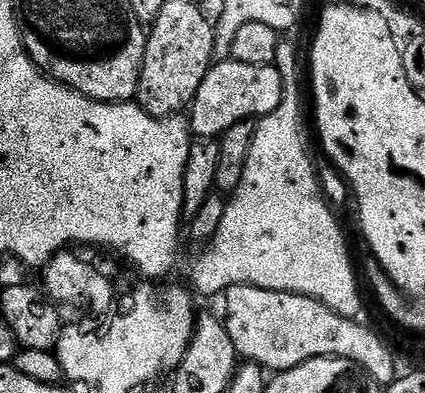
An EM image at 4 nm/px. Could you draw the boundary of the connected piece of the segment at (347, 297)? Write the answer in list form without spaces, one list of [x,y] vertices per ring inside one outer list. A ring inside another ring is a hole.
[[[286,39],[278,42],[274,64],[282,72],[282,87],[284,90],[282,102],[280,107],[276,107],[276,111],[272,111],[257,122],[254,131],[254,142],[248,155],[248,163],[244,167],[244,179],[240,179],[236,192],[229,198],[226,216],[220,223],[214,237],[201,250],[203,251],[202,258],[195,263],[194,270],[190,273],[191,279],[194,280],[195,286],[193,285],[193,288],[195,290],[198,288],[206,297],[216,296],[216,298],[234,284],[248,284],[252,287],[263,288],[264,291],[292,292],[296,295],[310,296],[314,300],[319,300],[320,303],[326,305],[332,311],[338,312],[341,316],[357,318],[359,316],[358,312],[362,309],[362,297],[358,294],[358,281],[354,278],[354,265],[350,262],[350,253],[346,250],[346,241],[342,238],[342,229],[338,226],[338,221],[334,218],[333,211],[326,206],[326,201],[322,198],[321,191],[318,190],[318,177],[314,174],[314,165],[310,162],[310,153],[306,150],[305,139],[302,138],[302,97],[298,94],[298,53],[286,42]]]

